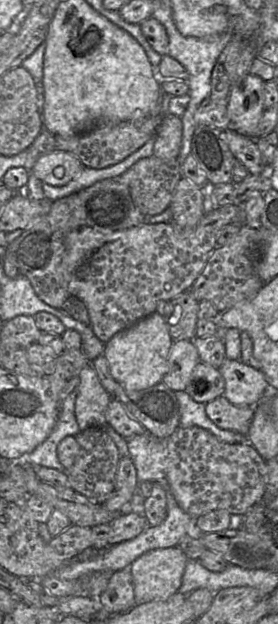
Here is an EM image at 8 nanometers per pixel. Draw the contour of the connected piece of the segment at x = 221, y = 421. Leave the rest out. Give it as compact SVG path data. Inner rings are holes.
M224 396L205 403L205 411L209 419L223 430L247 435L254 415L250 406L236 406Z

